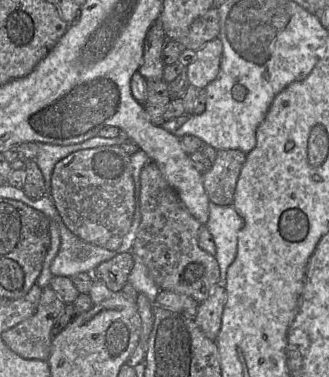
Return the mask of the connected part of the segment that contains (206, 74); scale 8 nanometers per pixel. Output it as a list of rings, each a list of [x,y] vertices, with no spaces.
[[[219,38],[213,39],[196,51],[196,60],[185,72],[190,85],[205,89],[218,75],[222,60],[223,46]]]

